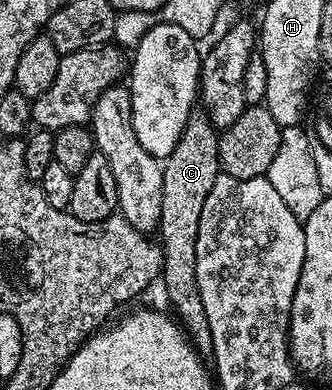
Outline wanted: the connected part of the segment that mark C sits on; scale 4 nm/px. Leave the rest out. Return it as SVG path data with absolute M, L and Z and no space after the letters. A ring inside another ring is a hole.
M204 112L189 115L179 136L179 144L175 144L168 158L164 159L161 171L163 200L159 245L164 262L159 282L160 285L165 285L165 298L170 306L168 309L175 315L176 321L181 323L182 330L197 353L209 356L213 352L211 324L207 324L203 296L199 296L199 280L195 272L195 240L199 236L199 216L203 216L203 204L207 201L207 195L211 193L218 174L222 173L222 168L219 160L219 131Z

